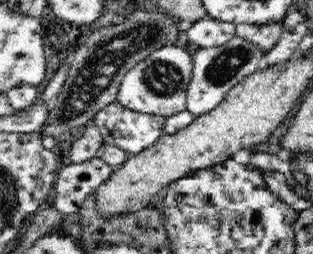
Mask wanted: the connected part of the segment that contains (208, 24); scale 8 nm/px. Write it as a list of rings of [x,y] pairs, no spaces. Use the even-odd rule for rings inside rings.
[[[209,16],[206,18],[202,18],[201,21],[194,23],[190,26],[185,27],[185,31],[183,33],[183,40],[187,43],[187,45],[192,48],[195,45],[198,45],[199,48],[205,47],[218,47],[219,45],[224,45],[227,41],[230,41],[235,36],[235,25],[232,23],[225,23]]]

